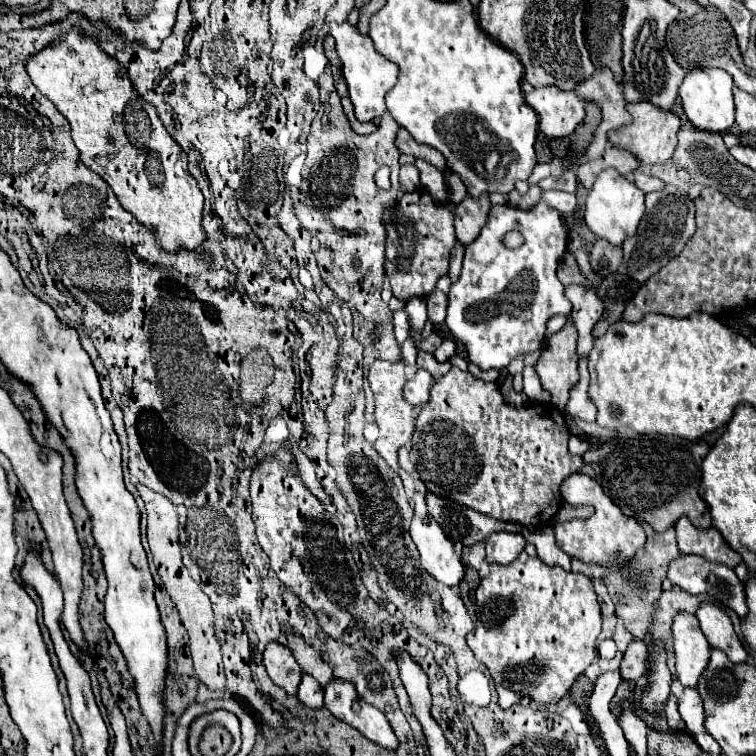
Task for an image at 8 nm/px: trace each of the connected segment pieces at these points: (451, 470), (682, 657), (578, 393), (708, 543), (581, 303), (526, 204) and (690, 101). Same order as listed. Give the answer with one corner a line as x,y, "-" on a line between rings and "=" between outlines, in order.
452,367
444,377
440,377
434,387
430,389
430,401
420,409
418,417
416,417
416,425
414,425
414,433
412,433
412,451
416,453
418,461
416,461
416,471
420,475
420,481
426,485
426,489
438,497
448,497
464,507
472,507
474,511
478,513
484,513
484,515
490,515
494,519
500,519
500,521
514,521
514,523
520,523
520,525
532,525
532,527
546,527
546,525
552,525
554,521
554,515
558,513
560,505
562,505
562,495
560,495
560,483
572,475
572,473
578,473
584,465
584,459
580,455
570,455
568,451
568,439
570,439
570,433
568,433
568,427
566,427
566,421
562,417
562,413
552,407
552,403
534,403
534,405
528,405
528,407
512,407
504,401
500,389
496,383
486,383
482,379
474,379
468,371
460,371
458,367
=
690,613
676,615
672,631
678,679
684,687
696,689
698,679
710,659
710,645
698,627
696,615
=
584,359
584,361
580,361
580,383
572,389
566,409
568,409
568,415
580,417
580,419
592,423
592,421
596,421
596,407
592,407
592,401
588,399
588,393
586,393
588,383
590,383
590,375
588,375
588,363
=
678,519
676,527
676,541
682,555
704,555
714,563
724,563
726,567
736,569
742,563
740,555
728,547
728,543
718,535
714,527
700,531
688,523
688,519
=
580,285
566,287
566,297
574,305
572,309
572,321
578,329
578,347
576,353
580,359
588,357
592,351
592,327
602,317
602,301
598,295
590,289
584,289
=
530,185
526,195
518,195
518,191
512,191
510,193
510,205
520,207
520,209
530,209
540,201
540,195
542,195
542,189
538,185
=
714,67
688,71
680,85
680,99
684,113
688,115
692,125
702,131
728,131
734,125
732,89
734,89
734,81
726,71

